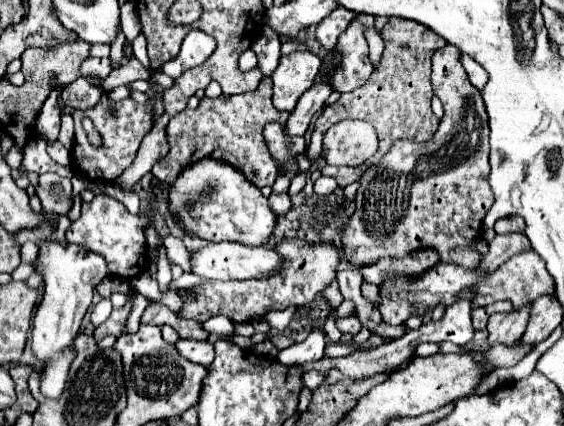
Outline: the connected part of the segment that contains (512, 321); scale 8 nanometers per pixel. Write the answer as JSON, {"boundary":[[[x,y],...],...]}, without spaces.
{"boundary":[[[523,306],[521,310],[511,310],[509,314],[493,314],[487,324],[489,344],[517,342],[525,332],[525,322],[529,322],[529,306]]]}

